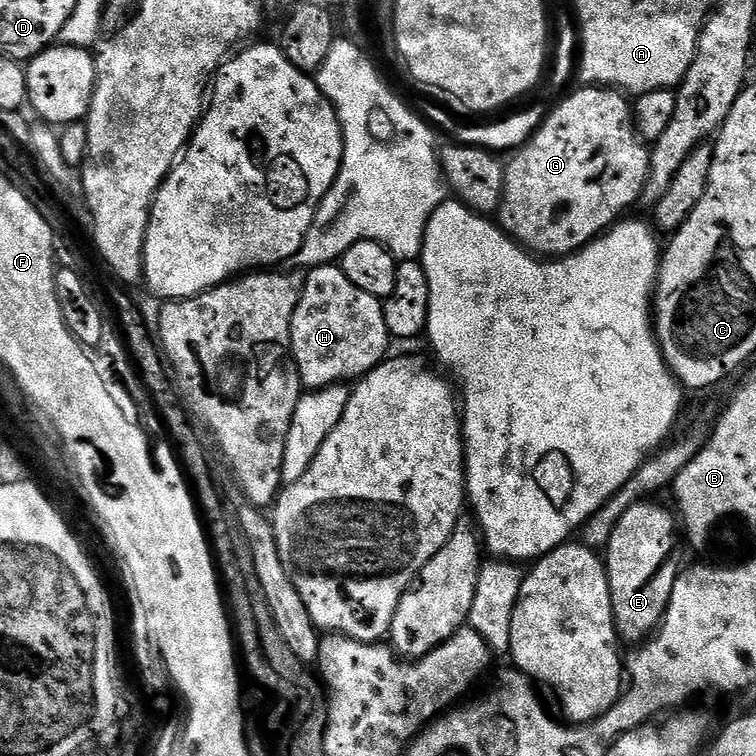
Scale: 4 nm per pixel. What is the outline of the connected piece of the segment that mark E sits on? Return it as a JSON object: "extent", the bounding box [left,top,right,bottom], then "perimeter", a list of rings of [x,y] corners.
{"extent":[606,502,682,645],"perimeter":[[[641,502],[630,506],[630,510],[622,514],[618,526],[614,526],[614,534],[606,549],[616,634],[621,641],[629,640],[636,645],[649,639],[659,628],[676,577],[682,571],[682,563],[676,557],[677,517],[671,507],[663,508],[660,504],[652,503],[656,502]]]}

